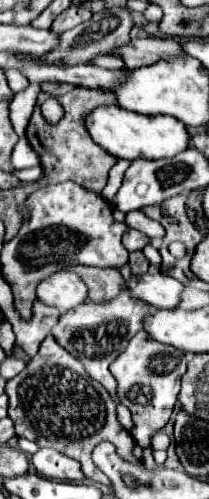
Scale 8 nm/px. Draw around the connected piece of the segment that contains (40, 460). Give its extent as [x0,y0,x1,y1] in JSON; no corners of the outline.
[32,448,84,482]

